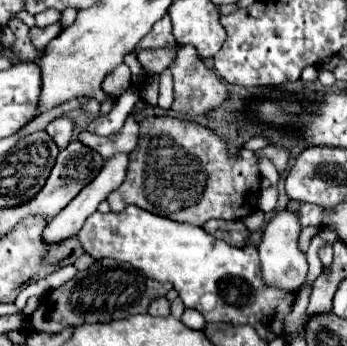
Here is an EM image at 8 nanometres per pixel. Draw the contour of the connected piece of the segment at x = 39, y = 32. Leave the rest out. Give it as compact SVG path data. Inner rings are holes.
M52 24L48 28L36 28L34 26L34 28L30 28L30 40L38 50L44 50L44 46L48 46L48 42L52 38L56 38L60 32L62 32L60 24Z

